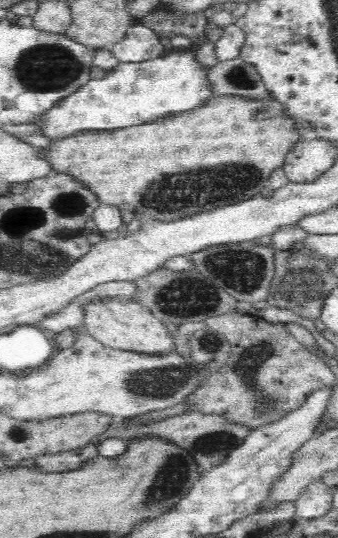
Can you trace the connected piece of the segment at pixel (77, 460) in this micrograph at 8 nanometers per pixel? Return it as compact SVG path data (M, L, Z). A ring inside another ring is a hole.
M92 445L80 447L65 452L55 454L37 455L32 458L37 467L46 473L56 473L56 471L70 471L70 469L78 469L82 463L89 459L95 458L99 453Z

